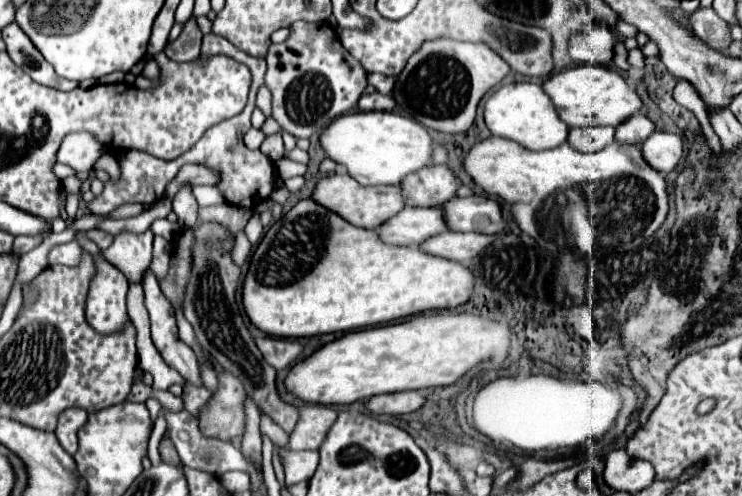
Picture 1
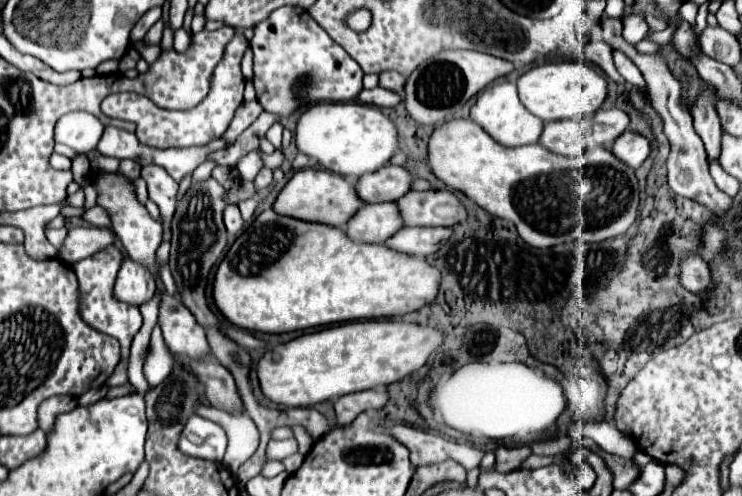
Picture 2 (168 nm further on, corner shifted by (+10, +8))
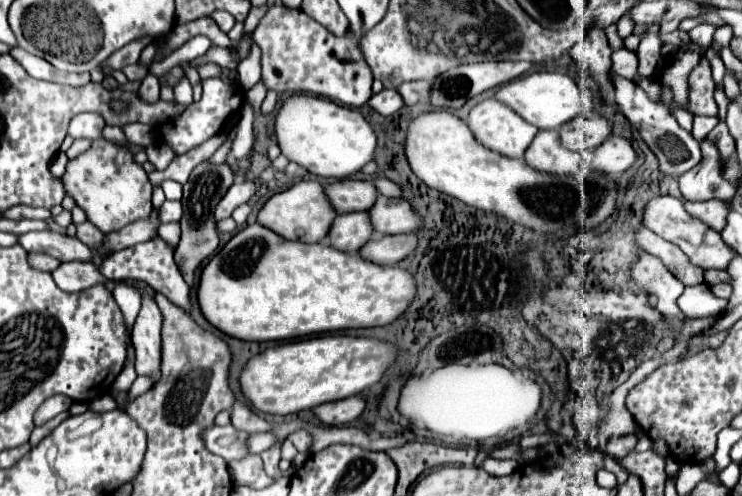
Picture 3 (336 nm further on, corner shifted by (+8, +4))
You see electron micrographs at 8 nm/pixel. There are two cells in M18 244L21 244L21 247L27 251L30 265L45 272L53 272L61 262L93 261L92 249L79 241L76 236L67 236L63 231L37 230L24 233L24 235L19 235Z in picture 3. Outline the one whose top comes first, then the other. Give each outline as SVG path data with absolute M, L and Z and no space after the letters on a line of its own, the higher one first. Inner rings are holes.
M37 230L24 233L19 235L18 244L21 244L28 254L38 252L61 262L93 261L92 249L76 236L67 236L63 231Z
M38 252L28 254L28 261L32 267L45 272L53 272L61 263L61 261L54 259L54 257L38 254Z

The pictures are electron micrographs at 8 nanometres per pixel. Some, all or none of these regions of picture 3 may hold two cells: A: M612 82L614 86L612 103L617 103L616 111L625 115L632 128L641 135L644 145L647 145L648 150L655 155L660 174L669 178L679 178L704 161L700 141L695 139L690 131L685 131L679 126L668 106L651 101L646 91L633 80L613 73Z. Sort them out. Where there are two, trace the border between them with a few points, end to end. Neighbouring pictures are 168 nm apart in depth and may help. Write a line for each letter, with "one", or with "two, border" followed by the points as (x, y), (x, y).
A: one

